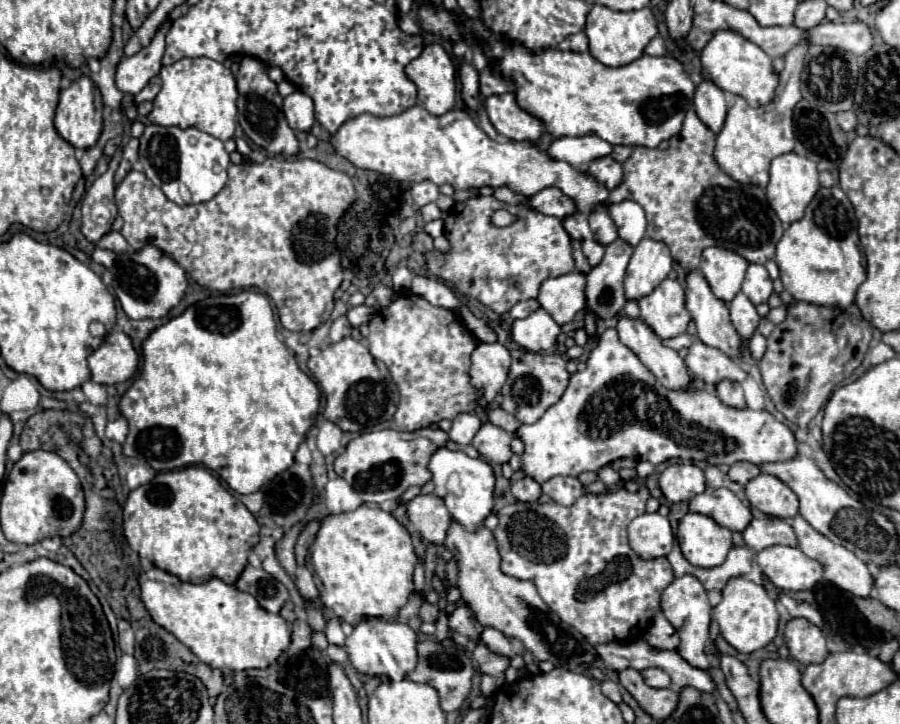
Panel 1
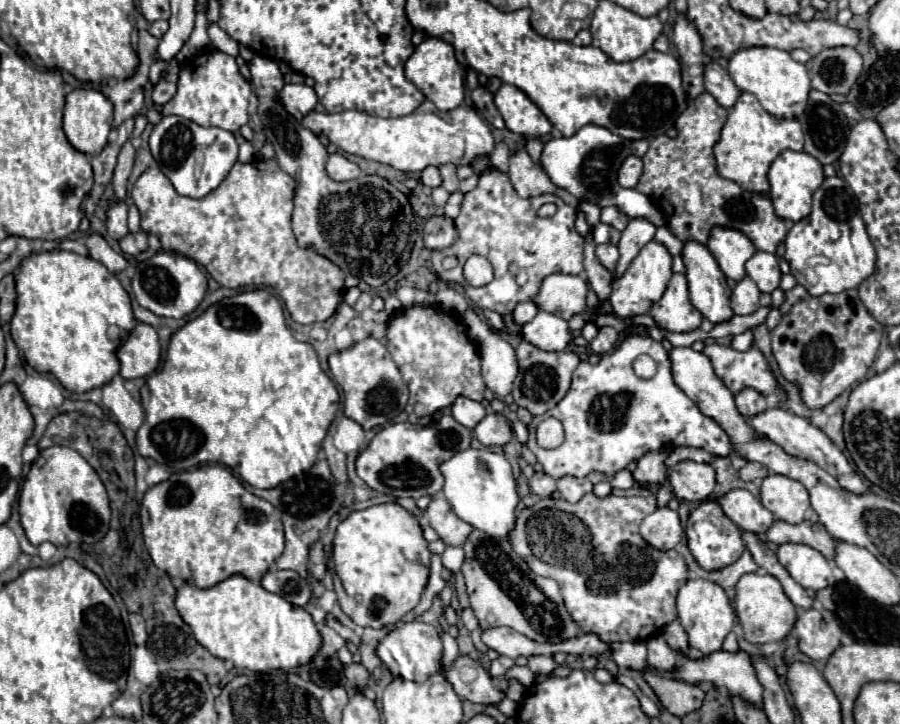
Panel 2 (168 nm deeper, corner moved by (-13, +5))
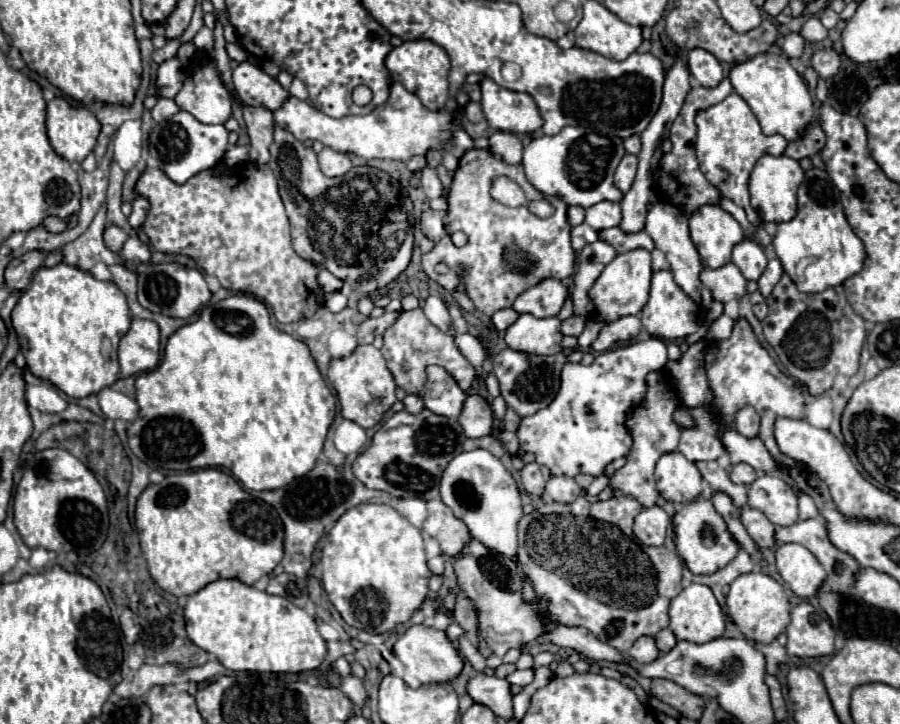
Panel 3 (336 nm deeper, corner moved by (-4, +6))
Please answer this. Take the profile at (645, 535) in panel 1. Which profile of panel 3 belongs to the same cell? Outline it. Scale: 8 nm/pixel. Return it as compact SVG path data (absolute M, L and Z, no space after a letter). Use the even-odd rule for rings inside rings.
M660 506L642 508L642 512L634 518L634 536L642 544L662 546L668 524L670 524L670 518Z

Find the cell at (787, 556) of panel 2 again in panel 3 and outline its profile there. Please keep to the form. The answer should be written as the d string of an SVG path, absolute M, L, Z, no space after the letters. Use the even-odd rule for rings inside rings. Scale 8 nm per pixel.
M780 544L776 548L776 568L790 590L800 598L810 598L826 580L824 568L802 544Z

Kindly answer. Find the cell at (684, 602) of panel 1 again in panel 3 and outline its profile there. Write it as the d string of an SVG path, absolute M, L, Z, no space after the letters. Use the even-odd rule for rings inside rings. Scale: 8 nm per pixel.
M690 584L672 600L670 630L678 640L694 644L724 636L724 614L708 586Z

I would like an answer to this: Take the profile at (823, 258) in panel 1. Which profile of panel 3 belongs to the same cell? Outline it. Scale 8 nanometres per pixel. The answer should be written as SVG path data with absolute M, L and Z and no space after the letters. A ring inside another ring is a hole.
M820 168L806 172L806 178L798 188L798 214L788 222L778 224L772 246L784 272L794 280L800 292L824 292L842 284L862 270L866 258L862 240L854 234L844 216L838 190L828 172Z

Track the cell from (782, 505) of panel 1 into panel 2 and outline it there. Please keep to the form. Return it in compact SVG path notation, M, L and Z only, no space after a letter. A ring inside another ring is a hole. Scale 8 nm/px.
M769 473L763 479L759 499L775 515L775 519L793 525L803 521L805 511L809 509L807 489L799 481L777 473Z

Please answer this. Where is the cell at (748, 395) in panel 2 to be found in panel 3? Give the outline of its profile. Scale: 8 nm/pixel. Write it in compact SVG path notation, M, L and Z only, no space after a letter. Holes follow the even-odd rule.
M744 406L736 412L734 418L734 426L738 432L742 432L744 436L758 436L760 430L760 416L752 406Z

